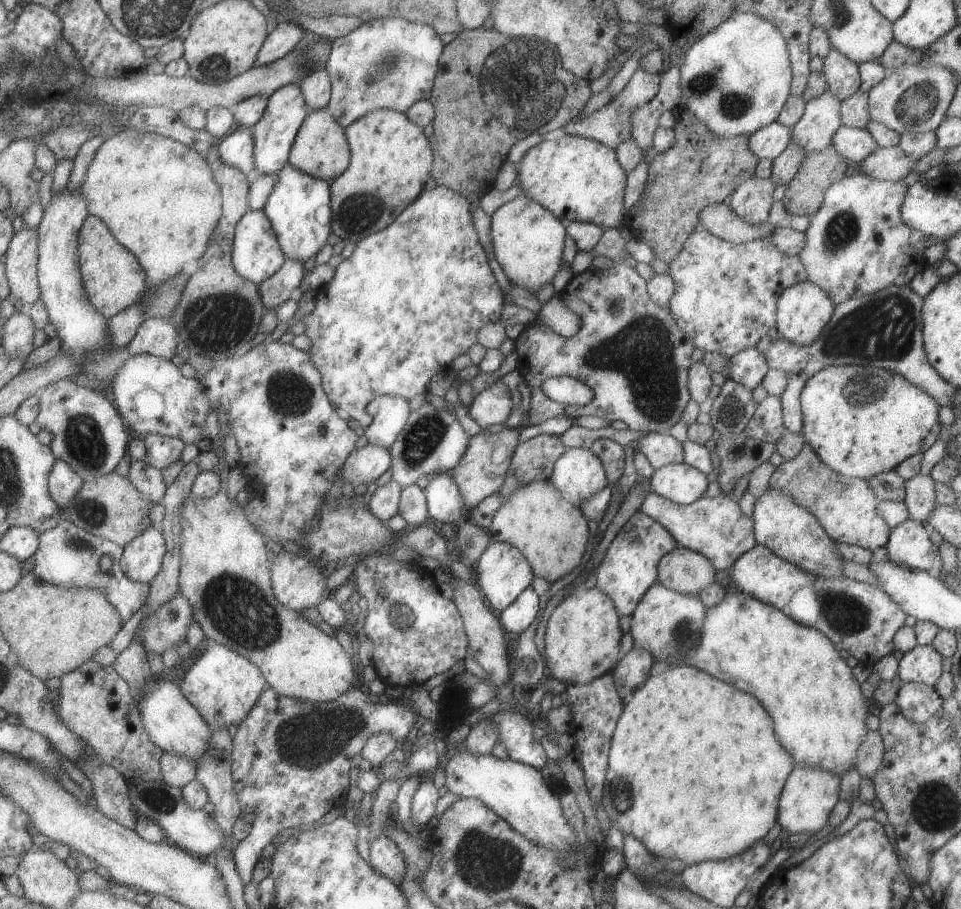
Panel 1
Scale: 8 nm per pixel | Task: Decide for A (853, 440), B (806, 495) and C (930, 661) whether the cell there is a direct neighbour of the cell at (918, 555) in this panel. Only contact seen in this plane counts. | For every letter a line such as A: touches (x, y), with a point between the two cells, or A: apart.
A: apart
B: touches (887, 537)
C: apart

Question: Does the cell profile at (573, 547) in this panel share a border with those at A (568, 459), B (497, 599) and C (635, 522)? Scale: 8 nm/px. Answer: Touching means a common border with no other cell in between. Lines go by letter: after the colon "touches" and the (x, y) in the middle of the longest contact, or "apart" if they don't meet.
A: touches (562, 494)
B: touches (518, 551)
C: apart

